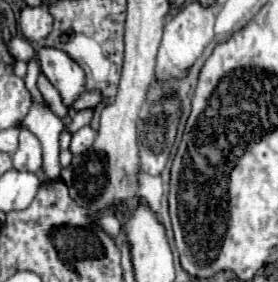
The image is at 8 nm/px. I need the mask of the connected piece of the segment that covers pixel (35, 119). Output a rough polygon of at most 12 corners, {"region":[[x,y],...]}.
{"region":[[28,61],[32,107],[22,121],[42,145],[42,181],[60,179],[58,137],[64,123],[42,99],[40,67]]}

